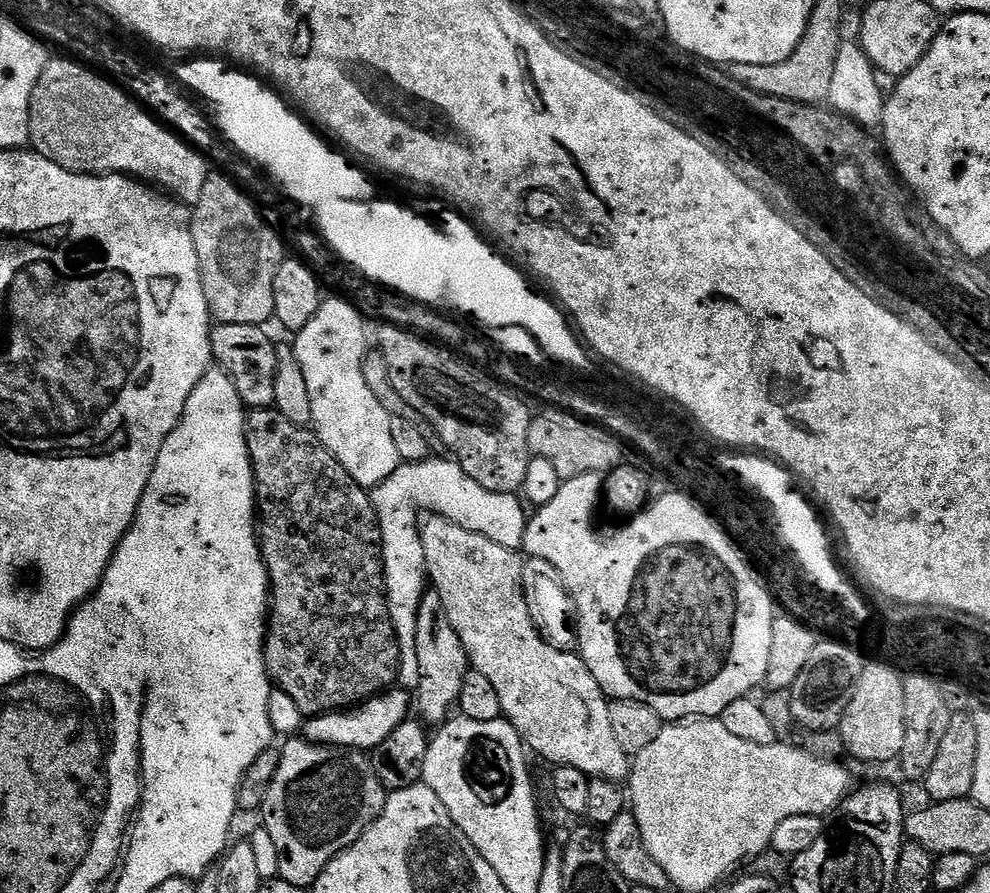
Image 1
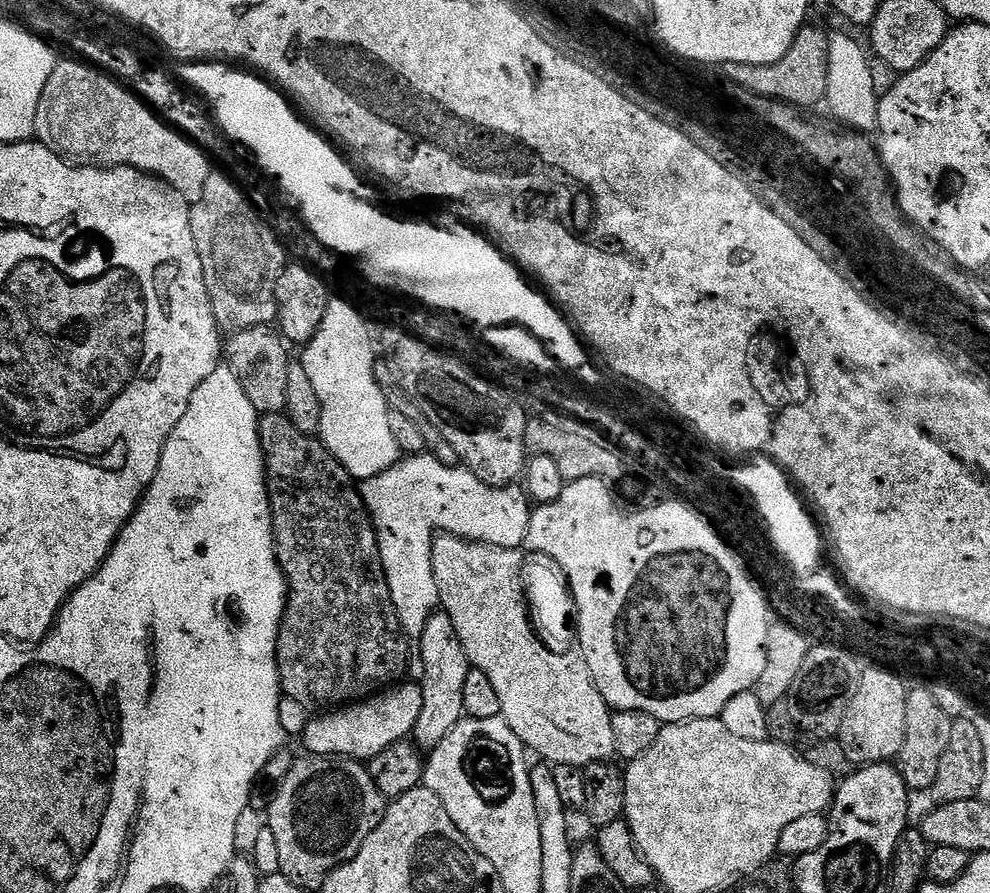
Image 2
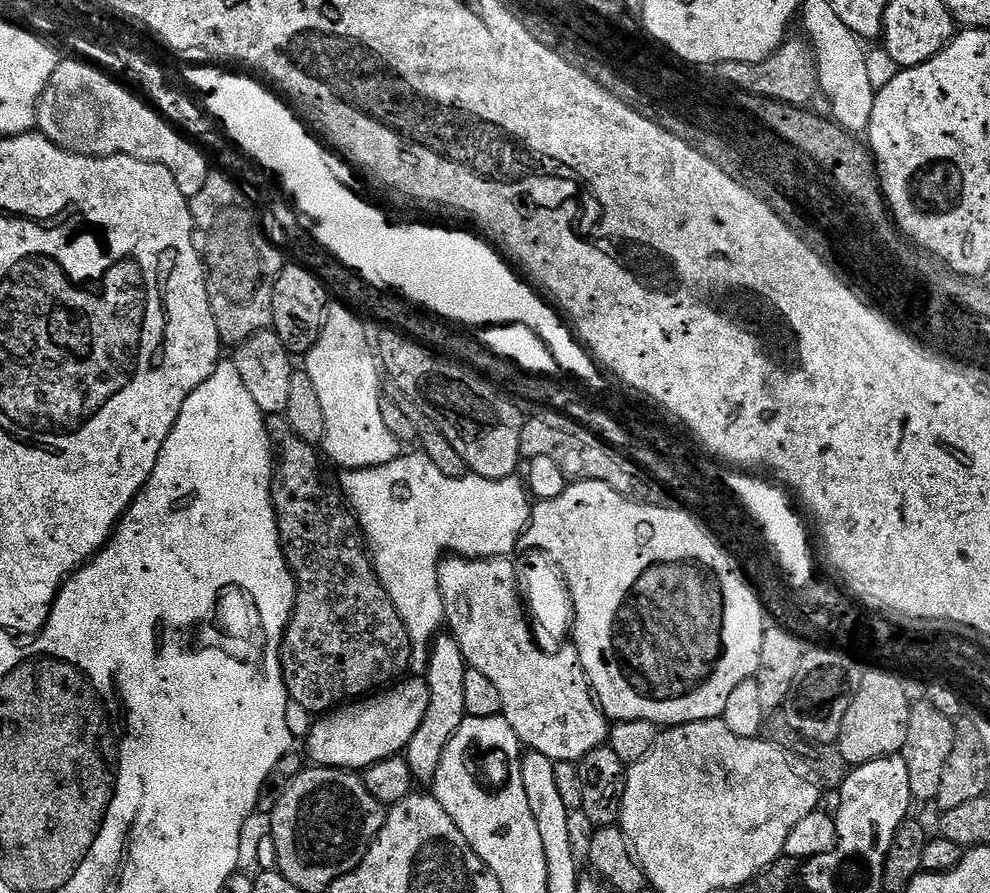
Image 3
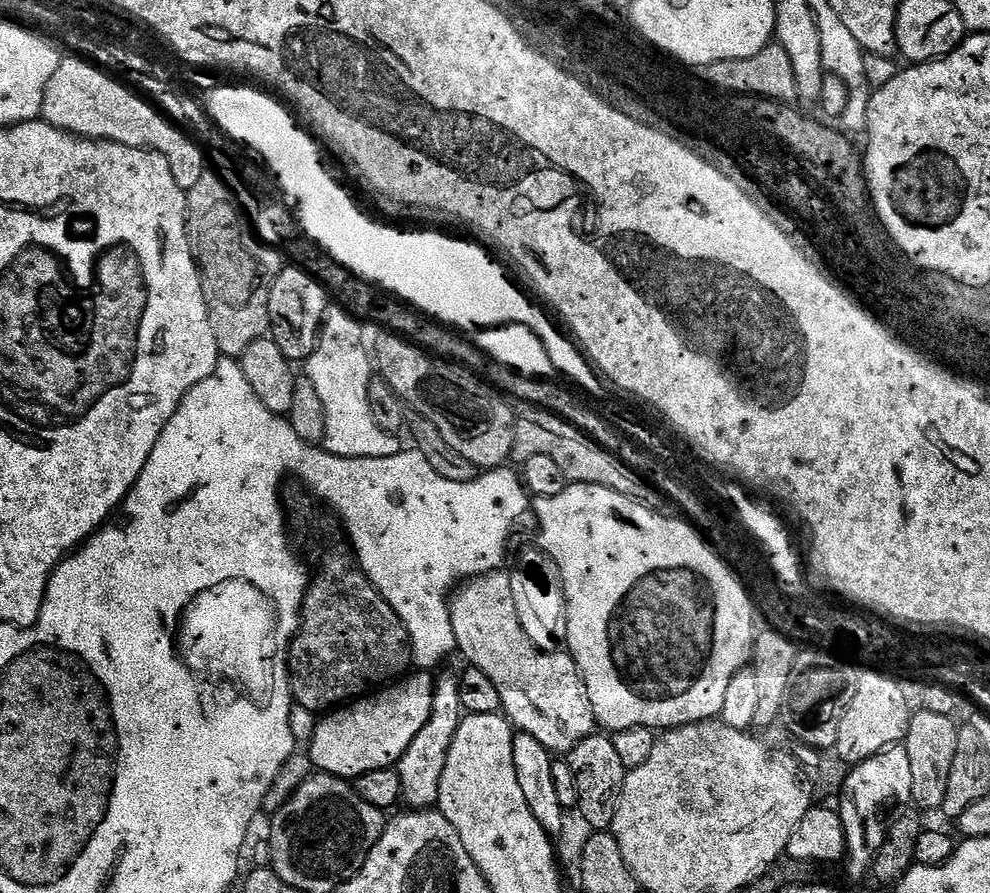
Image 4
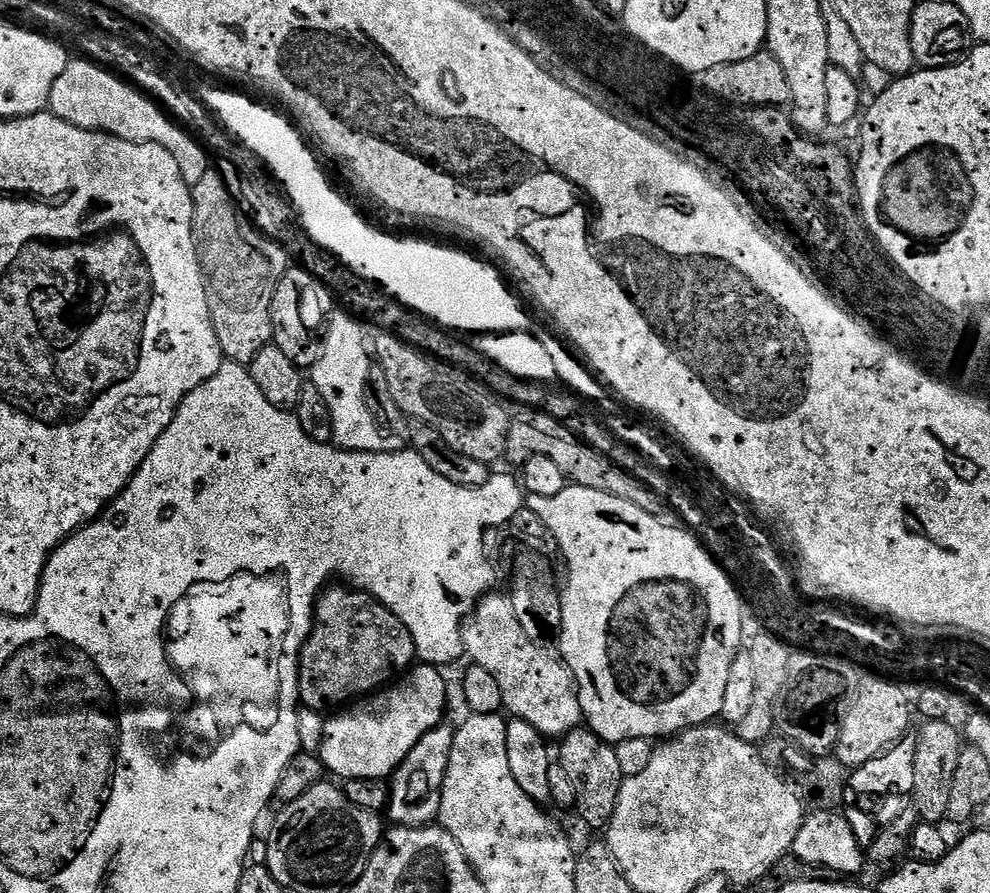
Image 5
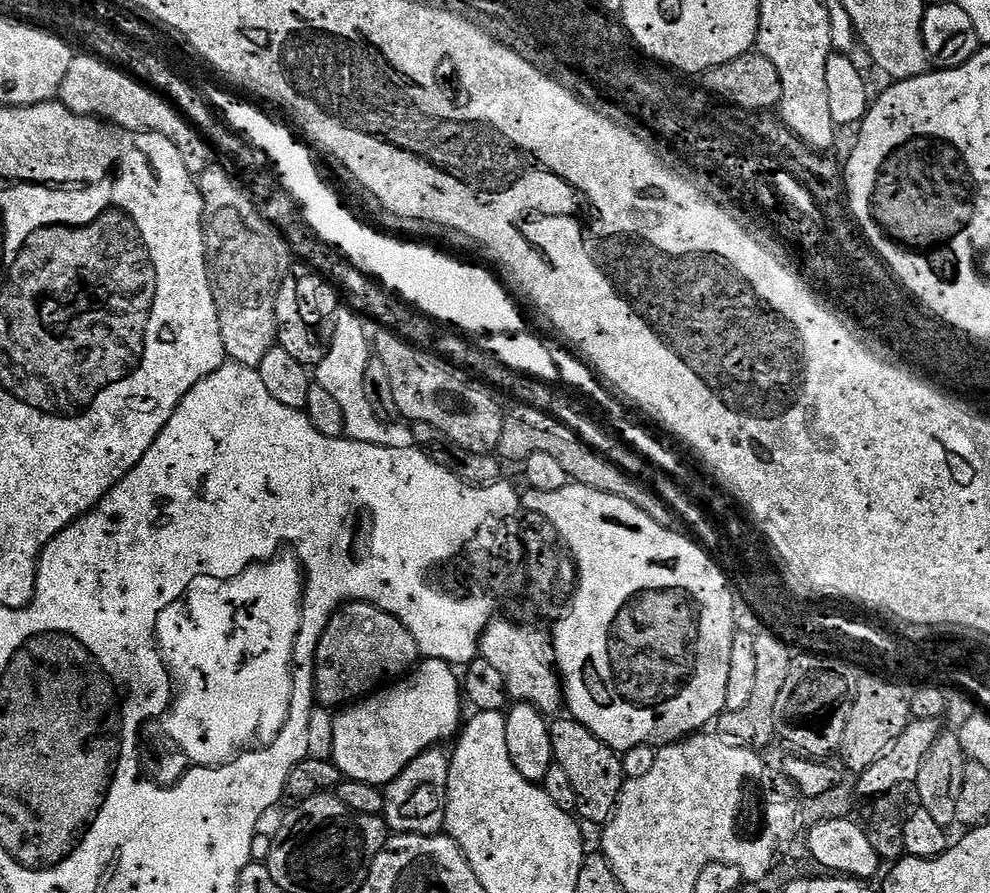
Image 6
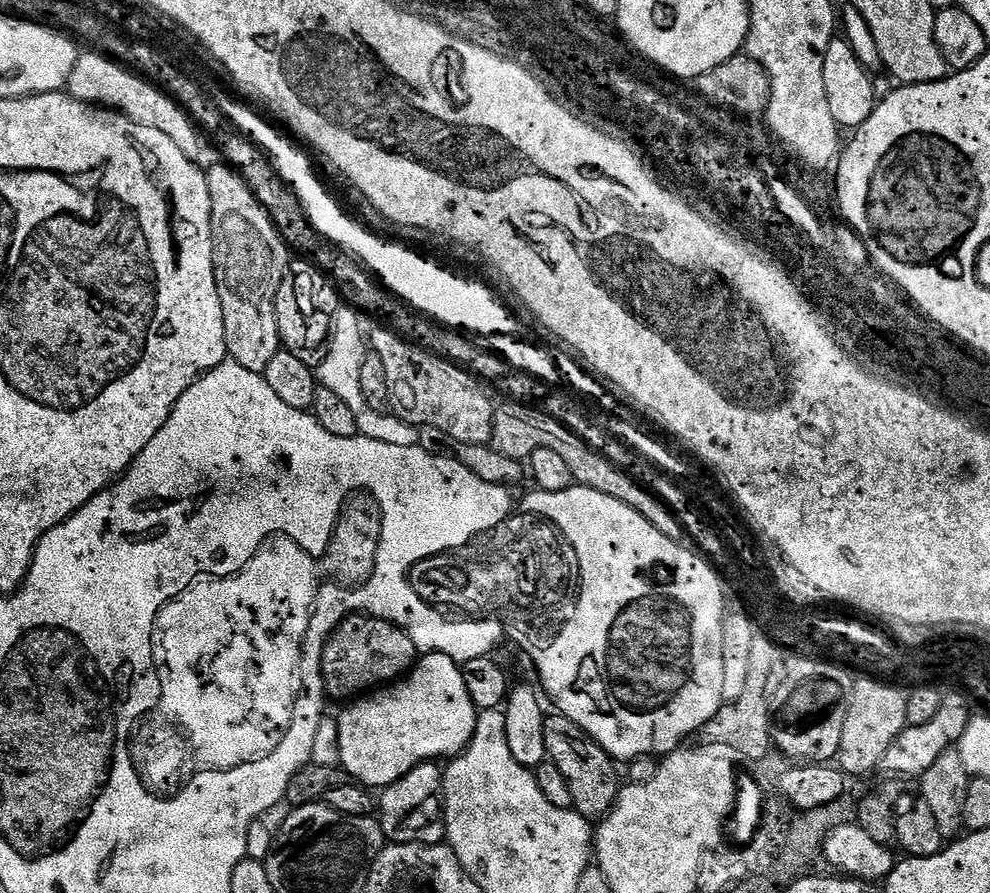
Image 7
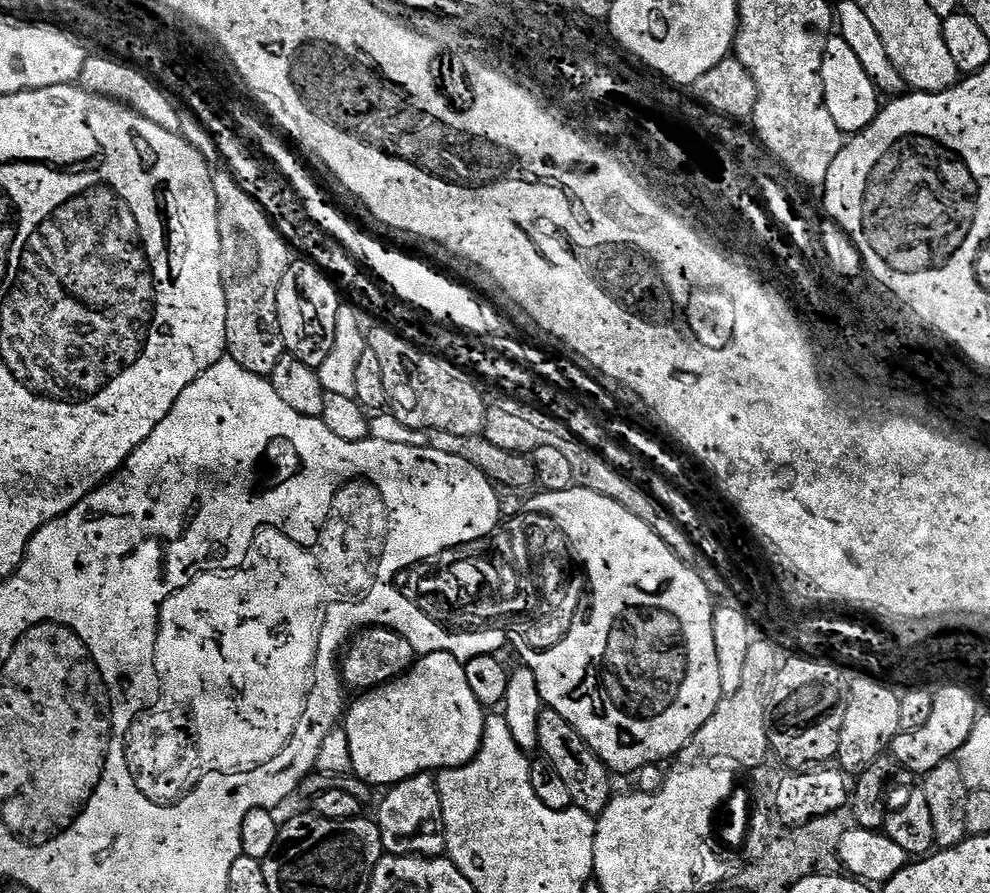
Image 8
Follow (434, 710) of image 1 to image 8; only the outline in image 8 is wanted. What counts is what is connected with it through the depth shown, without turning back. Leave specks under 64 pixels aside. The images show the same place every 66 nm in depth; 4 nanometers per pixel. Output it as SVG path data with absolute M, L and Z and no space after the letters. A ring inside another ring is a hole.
M411 776L391 785L379 801L378 823L384 851L390 856L444 856L444 815L436 776ZM384 800L384 801L383 801Z

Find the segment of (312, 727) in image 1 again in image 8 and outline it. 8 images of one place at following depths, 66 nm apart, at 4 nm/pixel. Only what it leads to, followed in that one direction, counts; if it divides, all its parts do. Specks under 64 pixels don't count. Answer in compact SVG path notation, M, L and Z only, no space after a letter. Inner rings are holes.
M429 652L421 655L404 675L389 684L379 684L365 691L347 705L342 727L350 742L352 772L373 786L391 786L411 776L432 774L437 770L468 764L484 742L486 708L474 698L462 661L449 652Z

